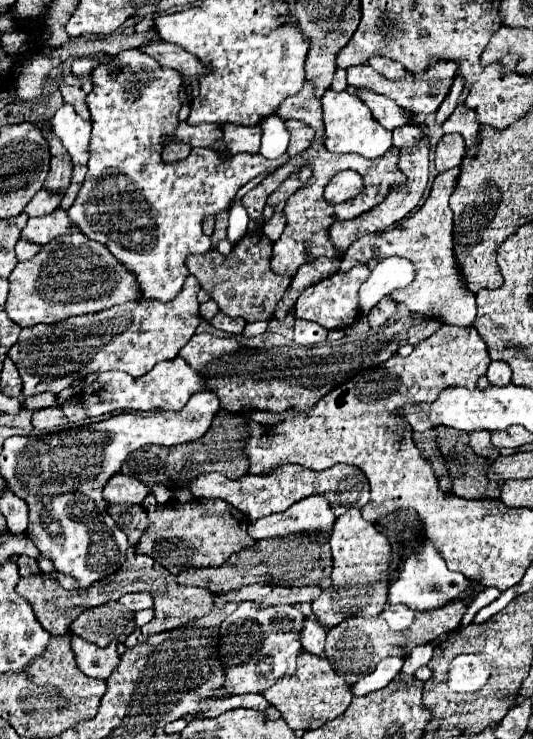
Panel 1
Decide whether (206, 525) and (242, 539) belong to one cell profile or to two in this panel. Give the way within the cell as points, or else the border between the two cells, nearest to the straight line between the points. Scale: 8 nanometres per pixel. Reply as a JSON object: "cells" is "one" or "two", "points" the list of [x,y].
{"cells":"one","points":[[225,529]]}

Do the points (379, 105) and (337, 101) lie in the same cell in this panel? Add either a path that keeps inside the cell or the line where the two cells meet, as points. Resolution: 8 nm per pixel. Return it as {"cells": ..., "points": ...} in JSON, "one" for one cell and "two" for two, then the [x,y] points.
{"cells":"two","points":[[358,96],[369,107],[375,120],[383,128],[392,131]]}

